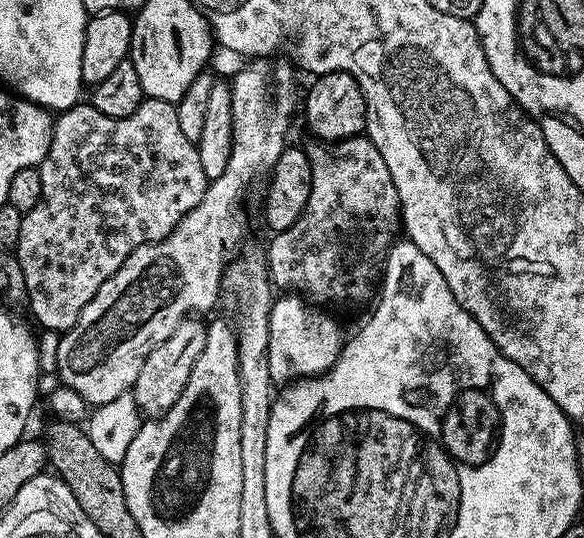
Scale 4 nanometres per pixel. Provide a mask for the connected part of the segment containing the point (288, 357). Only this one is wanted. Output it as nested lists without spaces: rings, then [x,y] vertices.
[[[284,293],[275,300],[270,309],[270,341],[268,360],[273,384],[287,385],[298,379],[324,374],[336,363],[346,342],[346,335],[327,315],[327,310],[313,305],[296,293]]]

